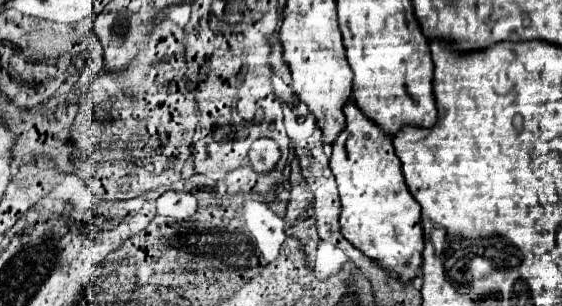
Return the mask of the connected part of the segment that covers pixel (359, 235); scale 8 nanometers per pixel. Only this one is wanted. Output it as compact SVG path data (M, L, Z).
M355 104L345 106L345 116L347 126L335 140L331 156L331 170L341 196L341 234L367 258L399 278L399 282L409 284L415 280L423 262L421 206L405 186L391 138L365 118Z

